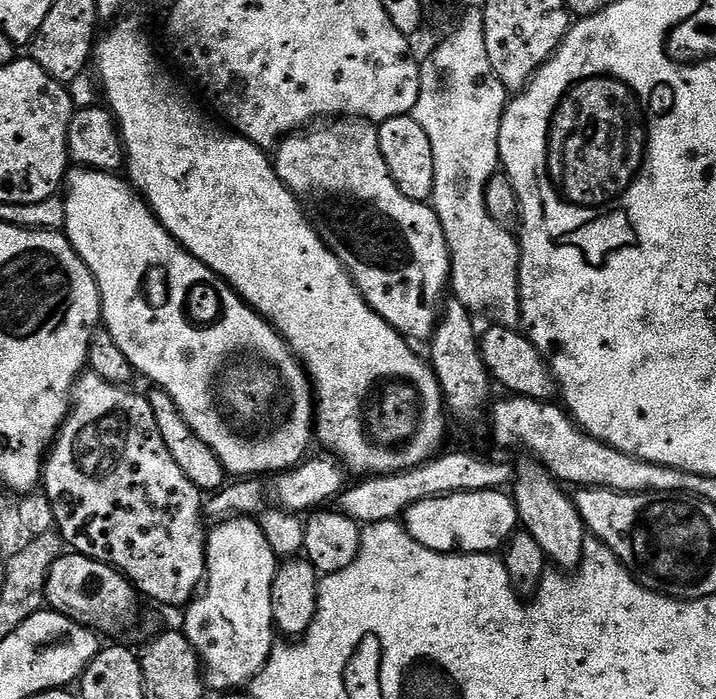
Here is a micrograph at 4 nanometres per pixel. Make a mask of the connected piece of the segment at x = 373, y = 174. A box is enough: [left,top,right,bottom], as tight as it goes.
[274,118,452,342]

